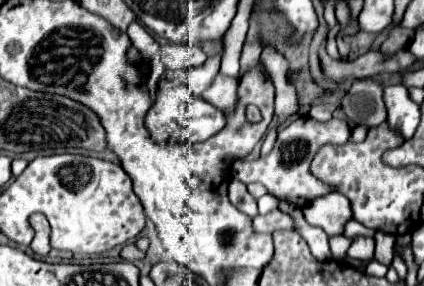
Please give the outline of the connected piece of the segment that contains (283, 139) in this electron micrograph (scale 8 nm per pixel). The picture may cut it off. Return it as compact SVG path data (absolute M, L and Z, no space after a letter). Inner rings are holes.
M300 116L298 120L294 120L290 126L282 128L278 132L276 144L270 152L270 156L266 158L258 158L258 160L238 160L232 164L232 176L236 176L238 180L242 180L244 184L250 182L260 182L268 188L268 192L272 196L278 198L288 198L294 206L304 208L308 202L312 202L316 196L328 194L328 190L332 190L330 186L322 184L318 178L312 178L310 174L310 162L316 154L316 150L322 144L344 144L350 140L350 126L346 120L338 120L332 118L330 122L318 122L310 116Z

